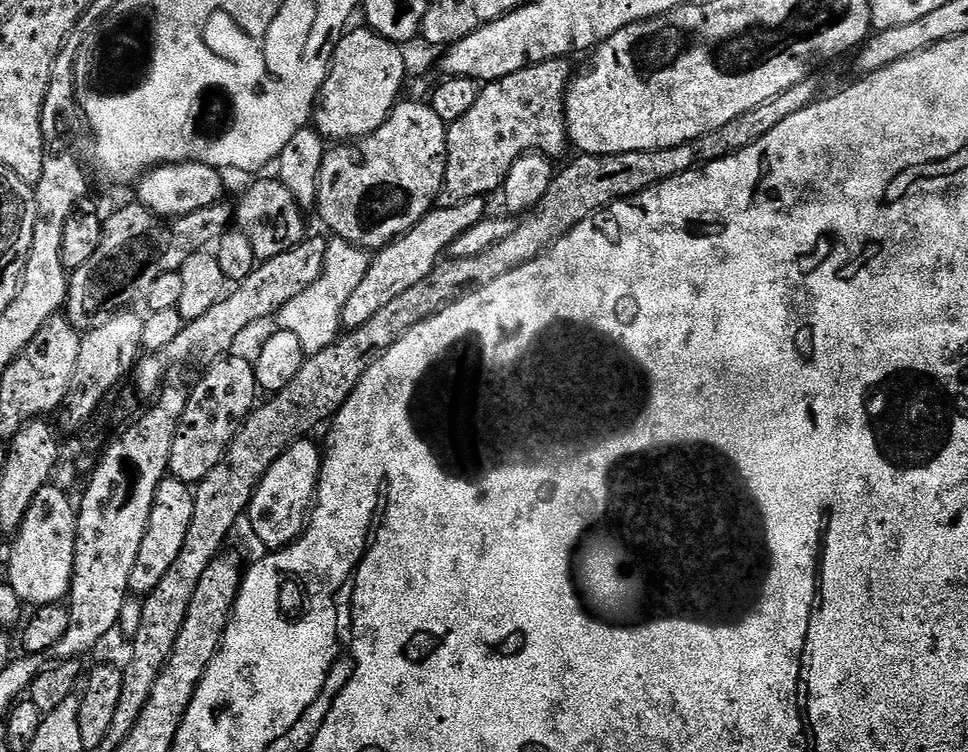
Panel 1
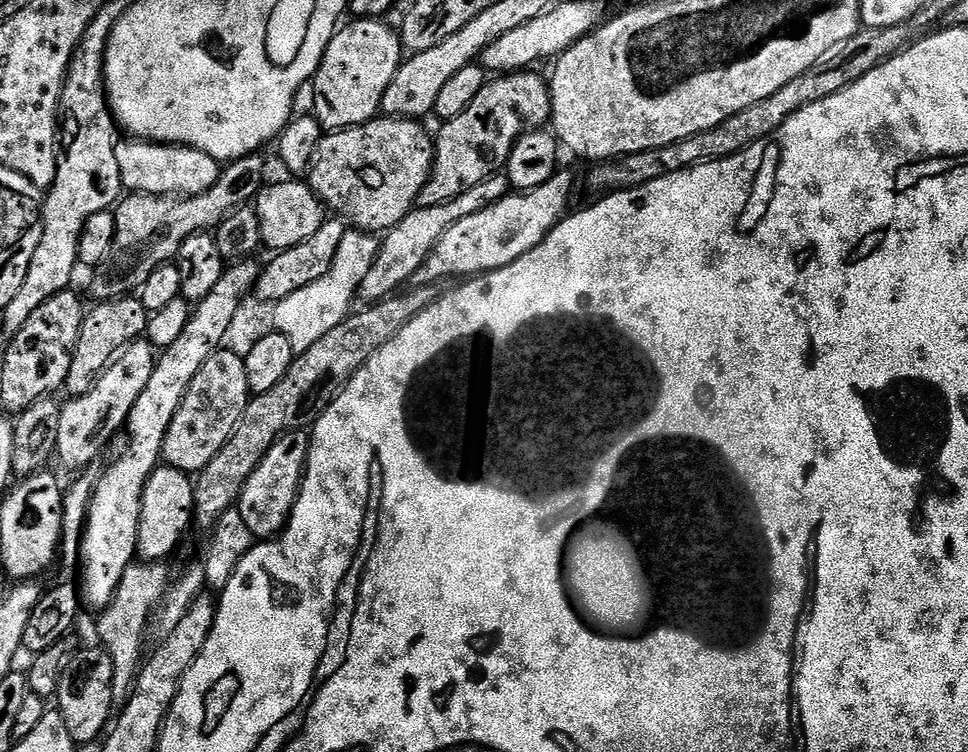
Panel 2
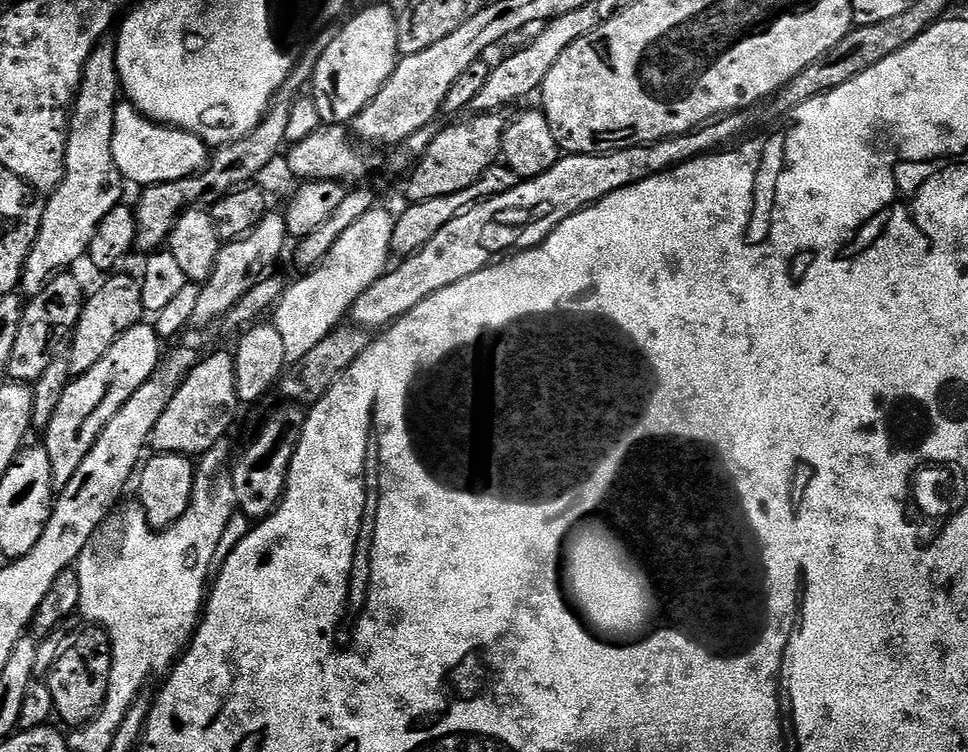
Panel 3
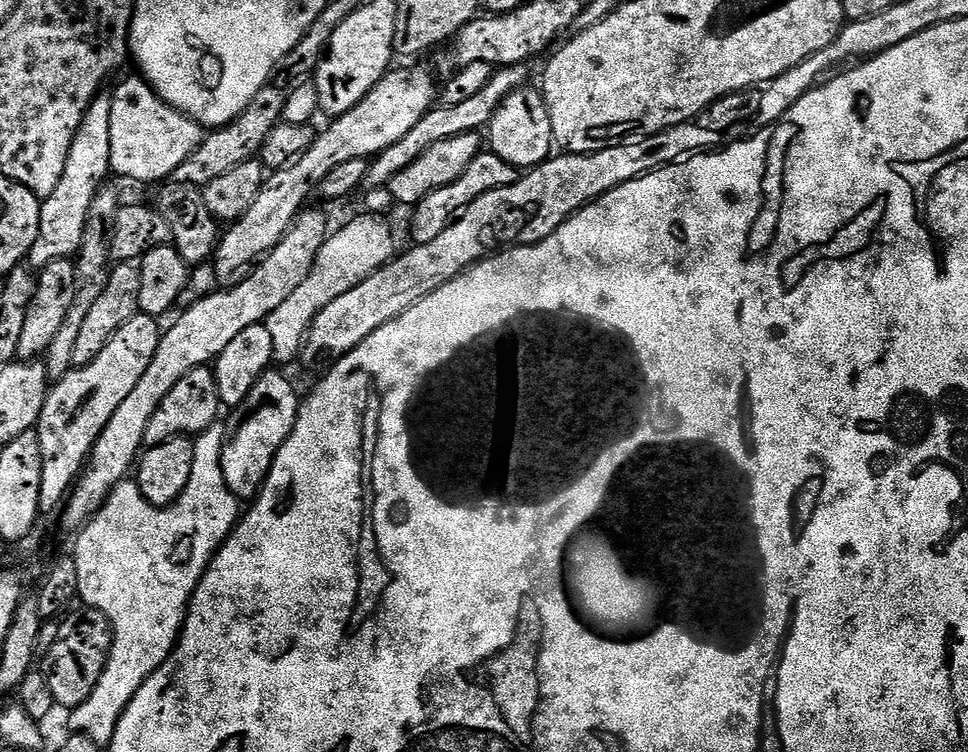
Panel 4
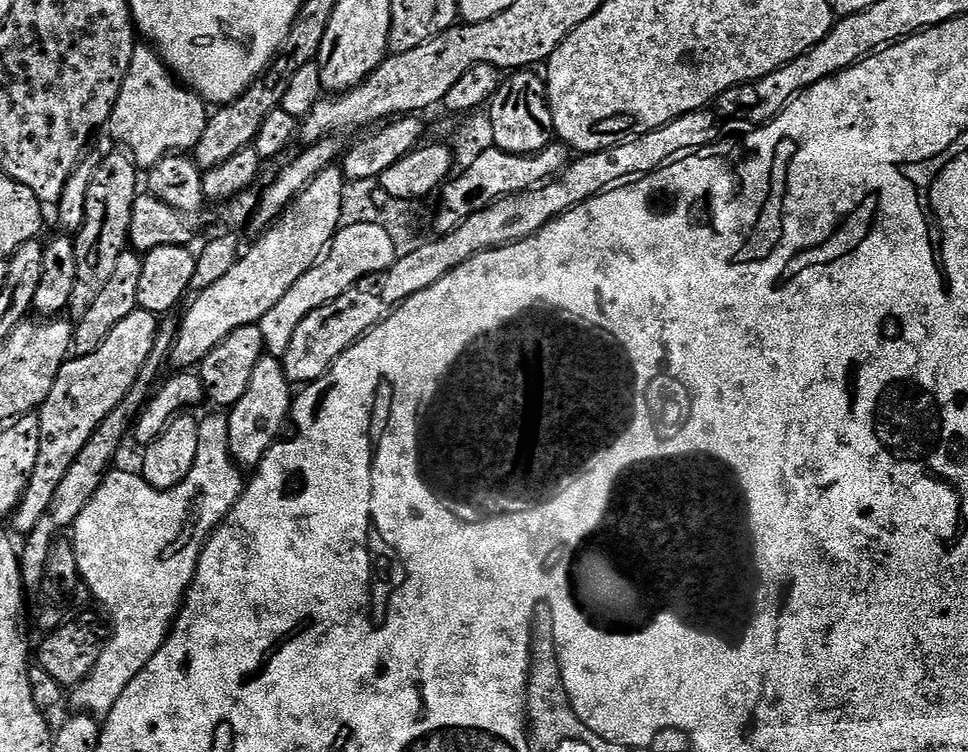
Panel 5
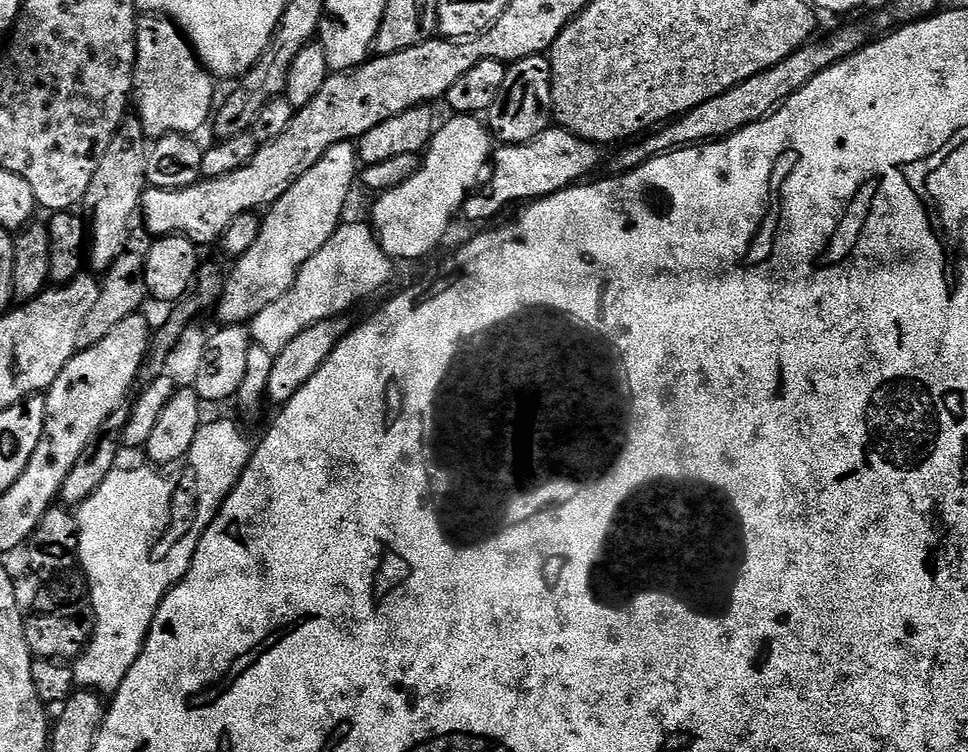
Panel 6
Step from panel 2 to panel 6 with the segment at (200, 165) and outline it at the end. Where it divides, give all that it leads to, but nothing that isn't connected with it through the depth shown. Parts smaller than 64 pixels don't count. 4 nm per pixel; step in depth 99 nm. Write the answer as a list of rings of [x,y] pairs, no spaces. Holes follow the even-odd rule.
[[[144,14],[136,22],[136,69],[132,83],[131,103],[134,105],[134,115],[142,122],[144,135],[149,138],[165,136],[166,134],[199,133],[199,128],[209,123],[217,103],[216,84],[211,72],[201,64],[196,51],[188,43],[187,36],[181,32],[174,20],[159,14]]]

